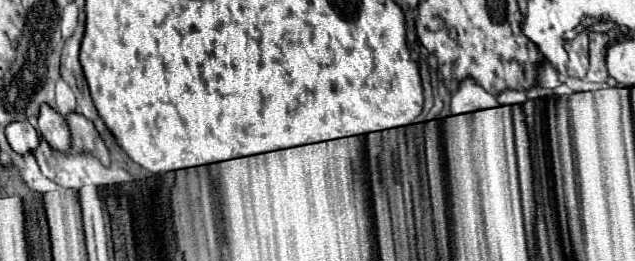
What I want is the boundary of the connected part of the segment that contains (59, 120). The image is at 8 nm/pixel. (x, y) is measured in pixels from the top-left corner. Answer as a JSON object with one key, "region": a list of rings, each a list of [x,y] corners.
{"region":[[[48,104],[40,108],[38,114],[38,130],[44,136],[44,140],[58,152],[70,154],[70,130],[66,120],[52,110]]]}

